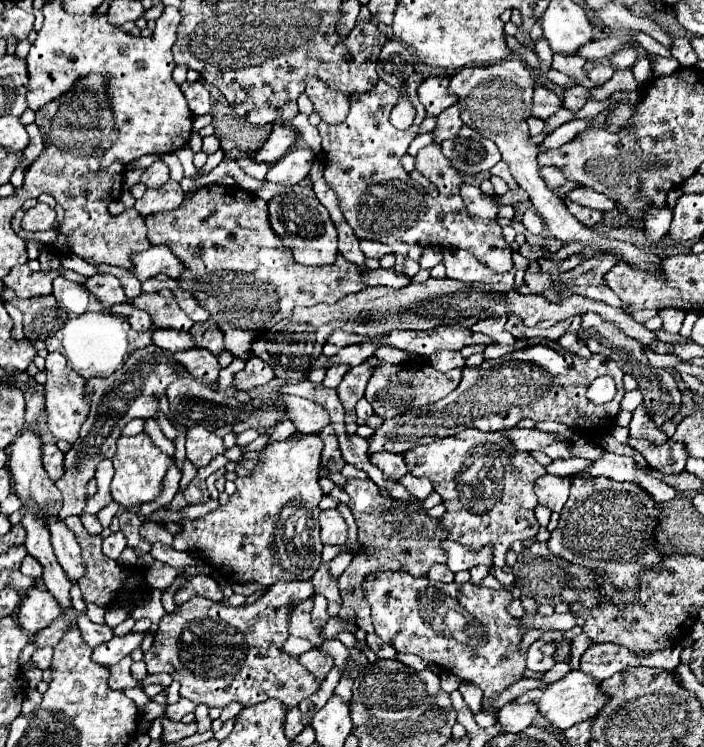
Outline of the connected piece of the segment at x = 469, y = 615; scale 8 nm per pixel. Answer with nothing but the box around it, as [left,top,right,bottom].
[362,569,526,719]

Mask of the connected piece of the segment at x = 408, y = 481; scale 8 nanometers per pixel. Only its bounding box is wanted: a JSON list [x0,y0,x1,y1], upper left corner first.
[400,473,432,501]

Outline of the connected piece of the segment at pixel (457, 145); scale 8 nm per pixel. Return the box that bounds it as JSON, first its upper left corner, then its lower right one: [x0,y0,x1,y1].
[442,125,500,173]

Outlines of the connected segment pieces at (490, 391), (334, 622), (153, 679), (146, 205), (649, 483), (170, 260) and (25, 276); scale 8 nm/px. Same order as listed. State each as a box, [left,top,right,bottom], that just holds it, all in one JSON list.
[[368,345,624,453],[321,617,357,639],[141,673,173,688],[134,181,184,217],[636,477,680,503],[134,245,186,281],[2,265,58,299]]

